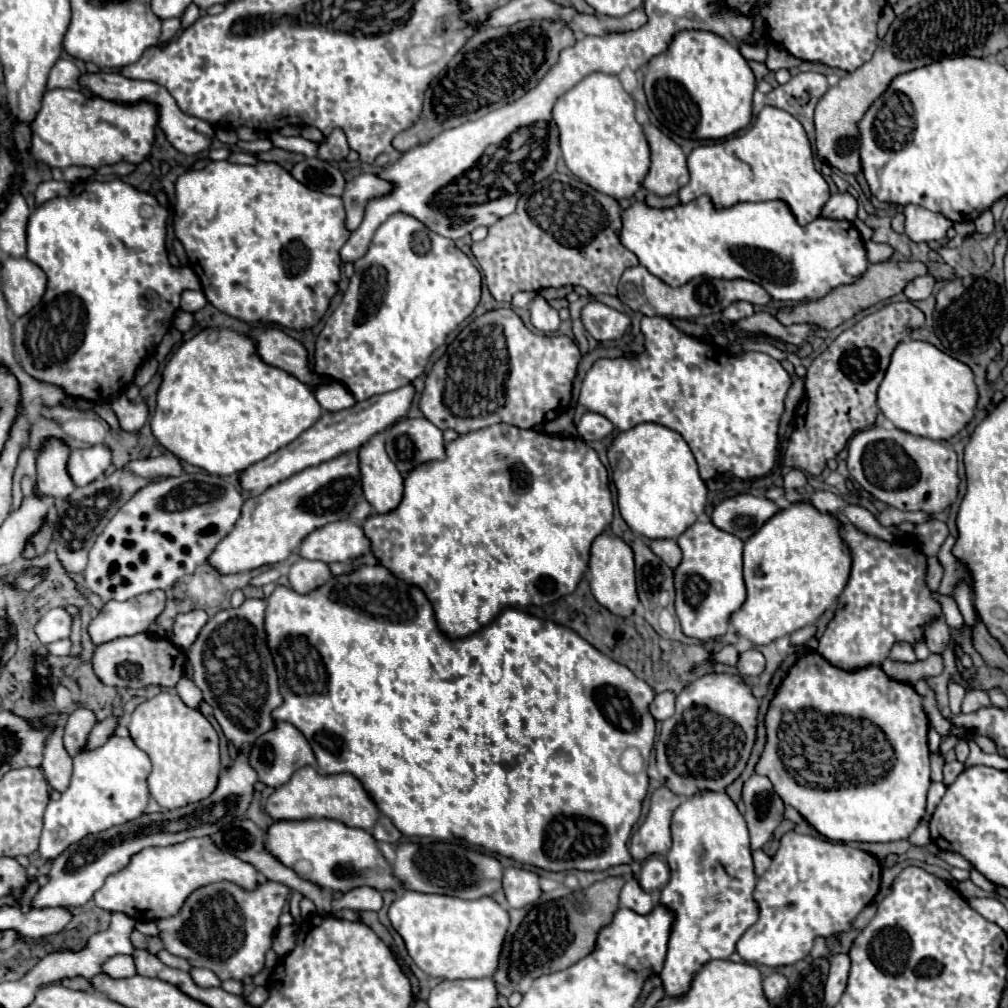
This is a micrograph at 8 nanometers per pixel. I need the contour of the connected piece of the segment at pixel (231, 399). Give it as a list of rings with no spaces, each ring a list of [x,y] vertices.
[[[205,328],[191,340],[185,340],[167,362],[157,390],[157,408],[151,418],[151,430],[157,442],[177,458],[211,474],[229,476],[291,444],[321,416],[321,412],[313,392],[301,380],[281,368],[265,364],[255,354],[251,338],[227,328]]]

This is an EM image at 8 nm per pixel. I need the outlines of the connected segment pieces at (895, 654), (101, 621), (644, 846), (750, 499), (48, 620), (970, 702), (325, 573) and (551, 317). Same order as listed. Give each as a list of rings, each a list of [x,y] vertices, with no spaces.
[[[897,642],[891,648],[891,658],[901,660],[901,662],[913,662],[915,660],[915,650],[913,650],[913,646],[909,642]]]
[[[163,590],[139,594],[125,602],[109,600],[101,608],[103,612],[99,612],[99,616],[93,618],[89,624],[89,636],[93,646],[111,642],[115,638],[147,632],[149,624],[161,614],[163,608],[165,608]]]
[[[659,788],[651,796],[651,810],[639,830],[631,836],[629,852],[635,864],[641,864],[653,854],[667,854],[671,848],[669,822],[675,808],[681,804],[681,796],[667,788]]]
[[[737,494],[733,498],[725,498],[723,502],[719,502],[713,508],[711,522],[717,528],[721,528],[733,536],[747,540],[777,510],[779,510],[779,506],[767,498],[755,498],[751,494]]]
[[[63,606],[53,608],[39,620],[35,632],[43,644],[51,644],[55,640],[67,638],[71,634],[71,614]]]
[[[977,690],[977,692],[973,692],[973,696],[965,696],[965,702],[963,702],[961,710],[963,710],[965,714],[973,714],[973,712],[977,712],[977,710],[989,706],[989,704],[991,704],[989,696],[987,696],[985,692]]]
[[[297,560],[289,570],[289,586],[299,594],[309,594],[321,588],[331,578],[329,566],[325,562]]]
[[[537,294],[531,300],[529,312],[531,312],[531,324],[541,332],[555,332],[561,324],[557,310],[553,306],[549,306],[549,302],[541,294]]]

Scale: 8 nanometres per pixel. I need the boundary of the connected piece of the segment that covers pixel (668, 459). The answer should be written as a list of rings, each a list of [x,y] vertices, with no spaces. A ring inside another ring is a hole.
[[[643,422],[633,426],[627,432],[619,432],[613,442],[607,448],[611,478],[617,488],[617,504],[623,520],[629,524],[629,528],[637,534],[643,534],[643,538],[657,540],[657,538],[677,538],[687,530],[691,524],[697,522],[697,518],[705,512],[707,502],[707,486],[699,478],[695,458],[683,440],[681,434],[675,430],[669,430],[665,426]]]

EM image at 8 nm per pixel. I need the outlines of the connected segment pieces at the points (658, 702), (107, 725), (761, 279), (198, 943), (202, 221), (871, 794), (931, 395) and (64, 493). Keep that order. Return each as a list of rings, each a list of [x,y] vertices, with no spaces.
[[[673,692],[657,694],[649,710],[655,720],[667,720],[671,714],[675,714],[675,694]]]
[[[107,718],[107,720],[103,720],[103,722],[97,722],[95,728],[91,730],[91,734],[89,734],[87,744],[85,744],[83,750],[89,752],[89,750],[95,750],[95,748],[103,746],[103,742],[107,742],[107,738],[113,734],[117,722],[119,722],[117,718]]]
[[[707,196],[671,208],[651,208],[645,202],[633,202],[621,212],[621,224],[621,244],[639,258],[641,266],[669,286],[683,286],[697,276],[747,278],[759,282],[773,300],[799,302],[807,298],[821,298],[841,284],[851,284],[869,266],[863,240],[851,222],[827,220],[819,216],[807,226],[799,226],[791,210],[787,210],[787,204],[779,200],[743,202],[727,210],[715,210]]]
[[[217,882],[211,886],[203,886],[195,890],[187,902],[183,904],[181,912],[177,916],[157,920],[159,938],[165,944],[165,950],[169,950],[175,956],[181,956],[191,962],[195,968],[207,968],[217,974],[219,980],[243,980],[245,976],[255,976],[263,970],[265,964],[265,952],[271,948],[273,934],[279,926],[279,916],[283,912],[283,906],[289,898],[289,888],[279,886],[279,882],[261,882],[257,890],[247,892],[231,882]]]
[[[223,160],[223,162],[209,162],[203,170],[187,170],[183,176],[179,176],[179,180],[175,184],[173,228],[175,228],[175,236],[185,246],[185,252],[187,252],[187,258],[189,258],[189,266],[197,274],[205,298],[217,310],[225,312],[227,316],[239,318],[243,322],[249,322],[249,324],[253,324],[253,322],[275,322],[275,324],[281,324],[281,326],[293,328],[293,330],[309,330],[309,328],[313,328],[325,316],[329,300],[335,296],[337,284],[341,280],[339,266],[341,266],[343,260],[339,256],[339,250],[343,248],[343,244],[351,236],[351,232],[345,230],[345,210],[343,210],[343,200],[341,198],[309,190],[307,186],[297,182],[287,170],[283,170],[275,162],[231,164],[231,162]]]
[[[805,650],[777,688],[765,714],[765,730],[767,742],[755,764],[755,774],[769,778],[785,806],[793,806],[827,840],[903,840],[925,814],[925,798],[931,784],[931,752],[927,746],[929,718],[923,710],[923,696],[911,684],[889,678],[879,664],[843,670],[825,660],[817,650]]]
[[[903,340],[893,350],[885,378],[879,384],[877,406],[895,428],[931,440],[949,440],[973,418],[977,386],[967,364],[943,354],[929,342]]]
[[[49,440],[45,450],[37,456],[37,490],[41,494],[63,500],[75,490],[75,484],[65,470],[69,452],[71,450],[59,440]]]

